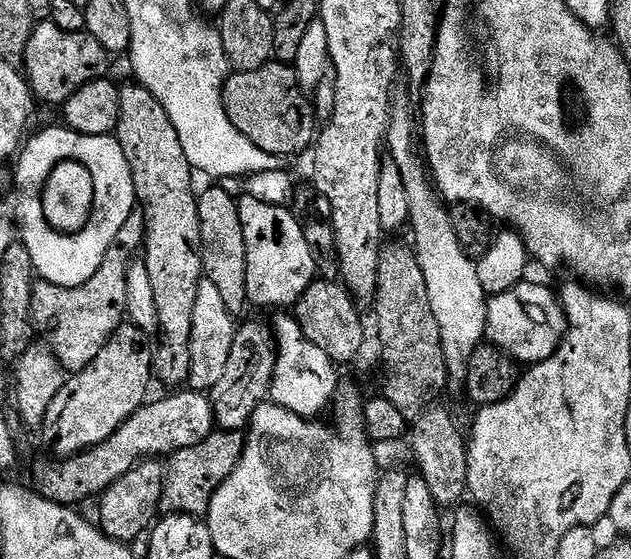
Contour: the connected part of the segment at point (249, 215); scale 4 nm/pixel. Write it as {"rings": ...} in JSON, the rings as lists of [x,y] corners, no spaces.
{"rings":[[[246,194],[238,197],[238,201],[247,255],[247,299],[259,308],[290,309],[317,279],[315,258],[305,240],[304,225],[290,207],[263,202]]]}

